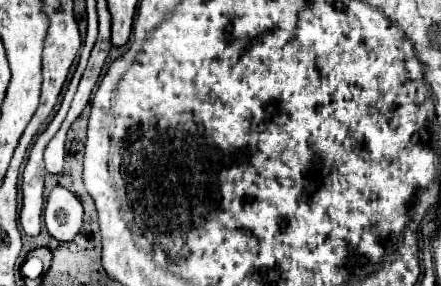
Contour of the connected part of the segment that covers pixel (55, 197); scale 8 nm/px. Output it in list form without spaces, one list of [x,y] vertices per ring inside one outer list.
[[[55,187],[45,203],[45,227],[57,241],[71,241],[83,221],[83,207],[77,197],[65,187]]]

